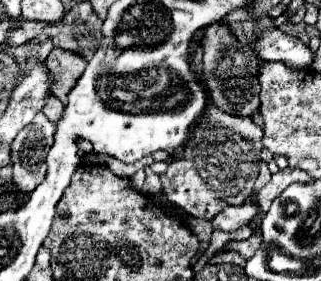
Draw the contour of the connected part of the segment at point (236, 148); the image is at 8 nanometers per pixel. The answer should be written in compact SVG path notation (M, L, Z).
M212 100L202 122L194 128L190 140L182 148L180 160L172 160L168 172L162 178L164 194L175 206L196 218L212 220L226 206L244 204L260 170L262 128L252 118L234 118L220 112Z

